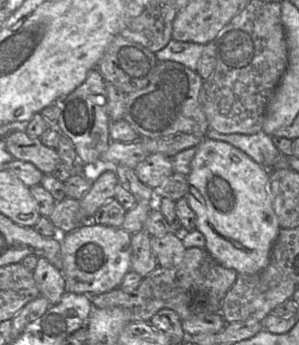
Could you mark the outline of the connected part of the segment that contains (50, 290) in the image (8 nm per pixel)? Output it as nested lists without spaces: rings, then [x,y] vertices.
[[[38,257],[33,274],[40,295],[48,299],[50,306],[59,303],[66,292],[65,277],[62,271],[47,259]]]

